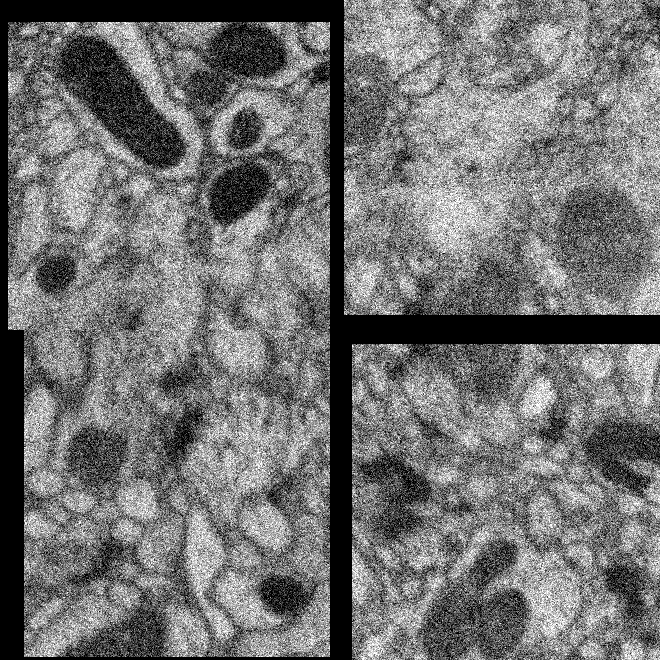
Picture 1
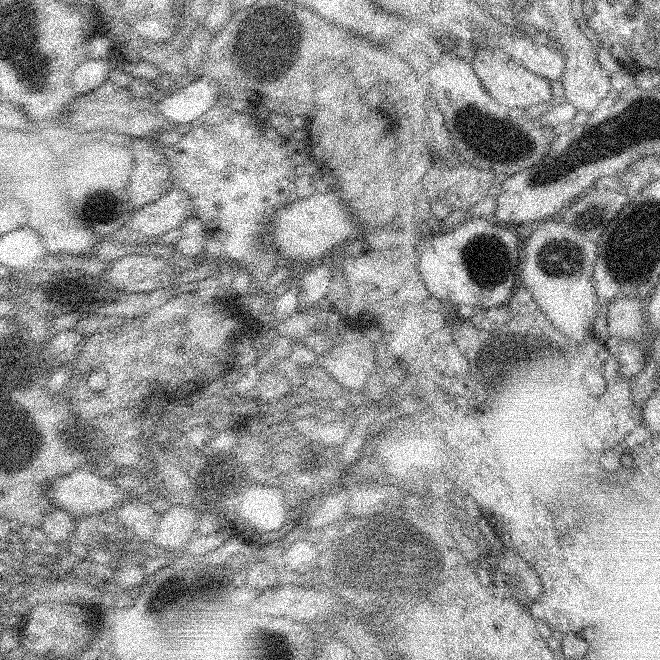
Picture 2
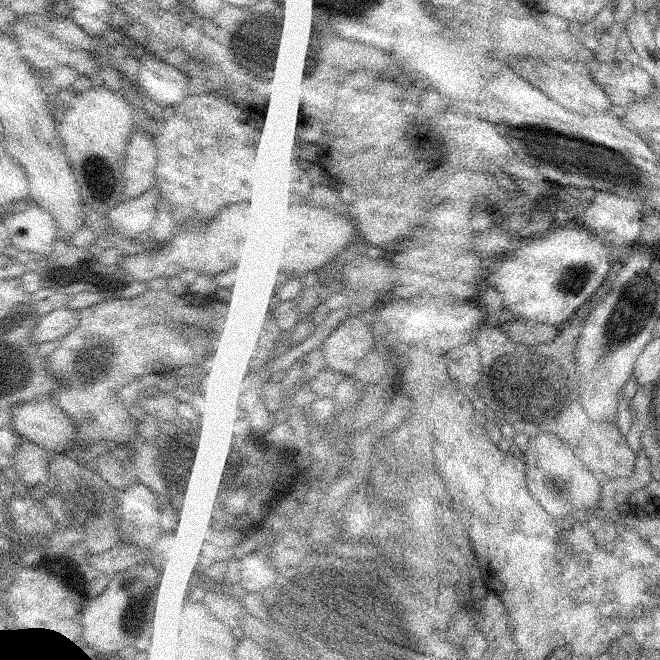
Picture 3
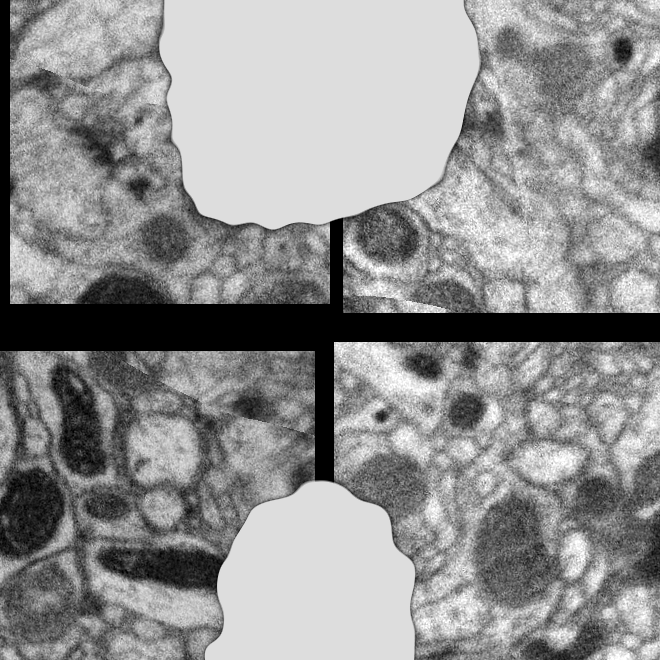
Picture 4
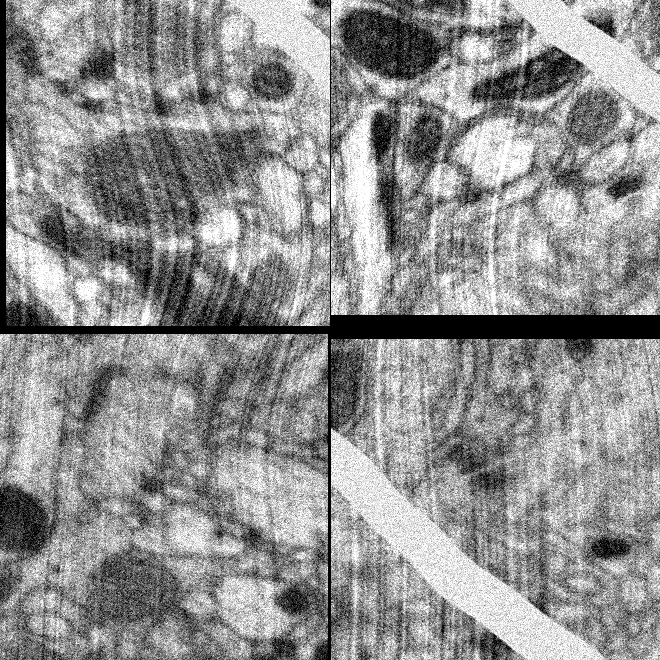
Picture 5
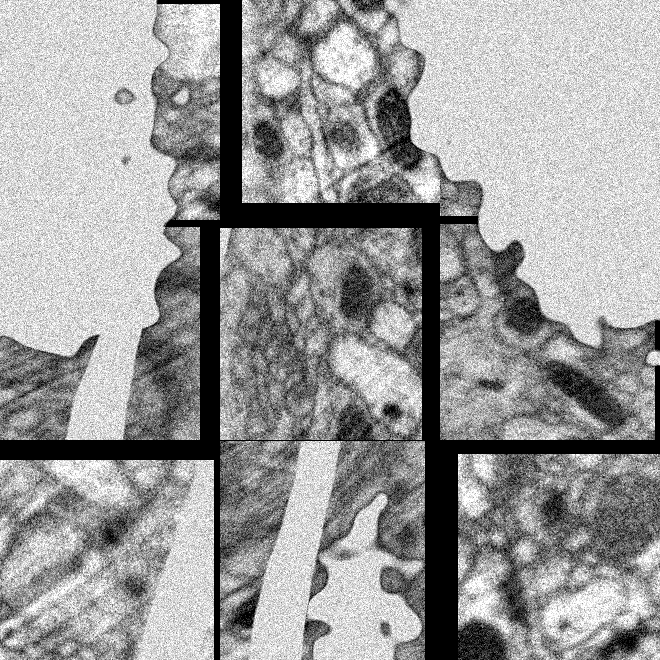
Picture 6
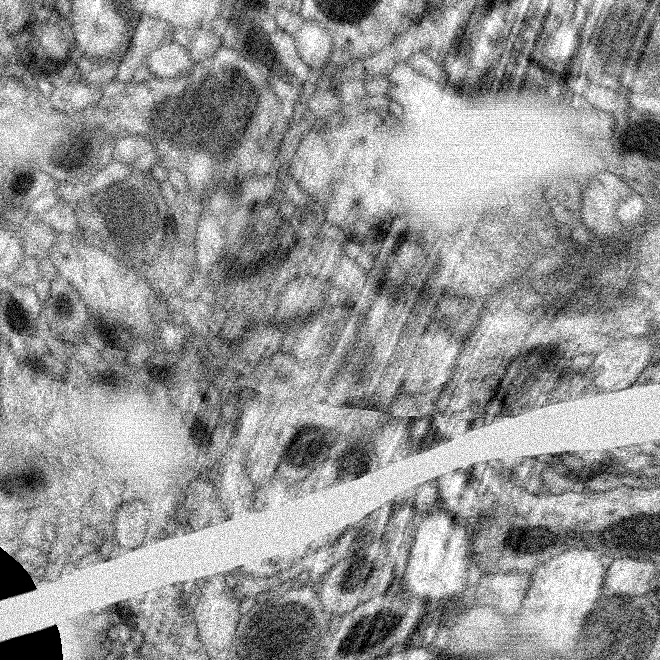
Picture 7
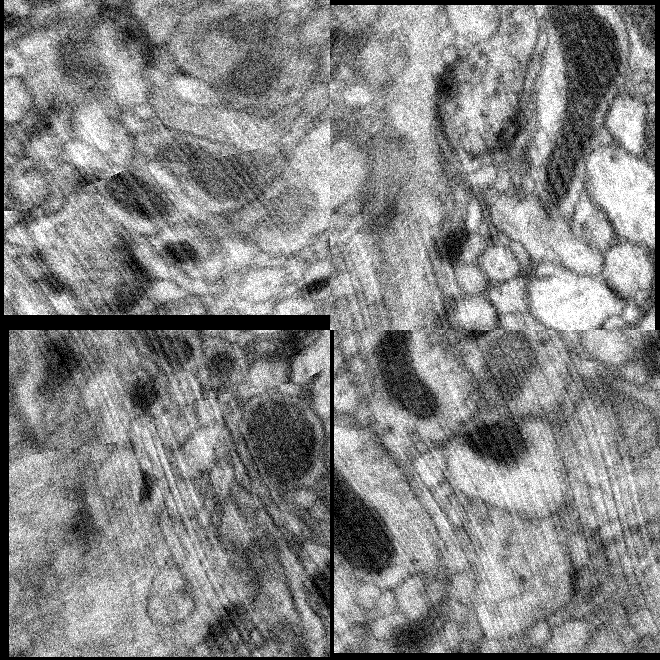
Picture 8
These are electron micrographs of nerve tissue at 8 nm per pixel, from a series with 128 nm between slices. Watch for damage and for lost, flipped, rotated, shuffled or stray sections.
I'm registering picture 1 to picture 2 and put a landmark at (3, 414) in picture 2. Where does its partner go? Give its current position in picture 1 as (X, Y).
(486, 627)

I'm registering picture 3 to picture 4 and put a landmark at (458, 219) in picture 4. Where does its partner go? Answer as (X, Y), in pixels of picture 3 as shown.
(492, 481)

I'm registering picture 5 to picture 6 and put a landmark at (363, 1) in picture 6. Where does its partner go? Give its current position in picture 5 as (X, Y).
(431, 141)

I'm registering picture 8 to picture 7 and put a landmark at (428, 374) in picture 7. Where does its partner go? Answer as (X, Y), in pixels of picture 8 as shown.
(431, 221)

